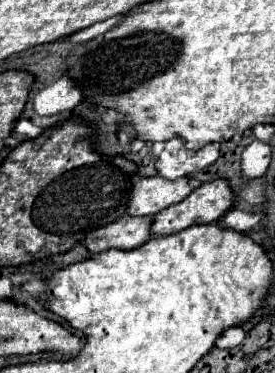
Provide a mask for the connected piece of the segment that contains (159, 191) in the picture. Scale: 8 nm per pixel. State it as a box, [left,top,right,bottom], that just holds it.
[127,177,193,215]

